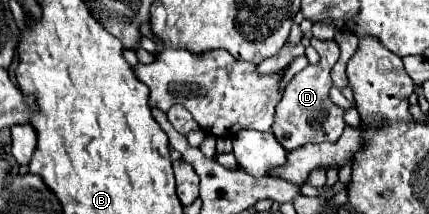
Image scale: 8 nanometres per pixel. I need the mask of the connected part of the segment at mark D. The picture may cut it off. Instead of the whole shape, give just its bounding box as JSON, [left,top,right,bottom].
[273,38,345,150]

